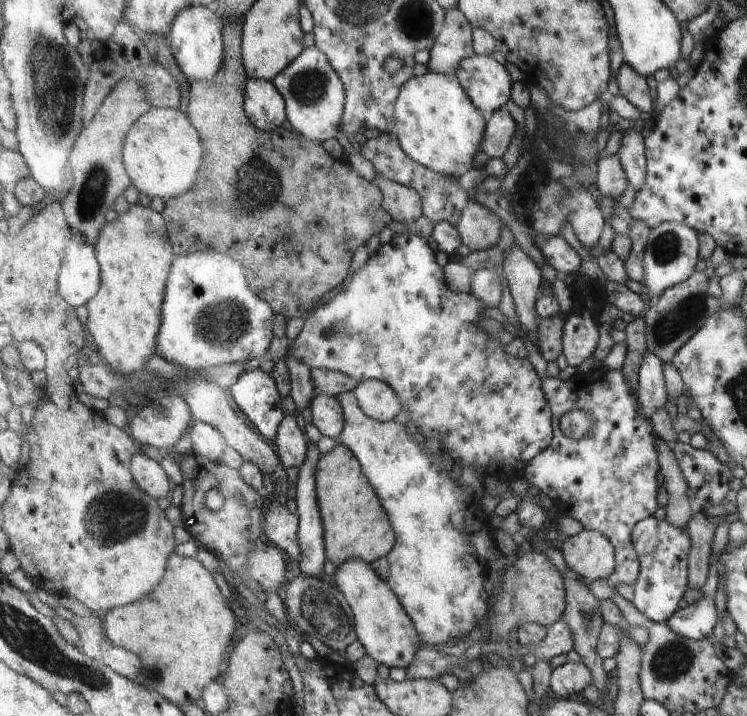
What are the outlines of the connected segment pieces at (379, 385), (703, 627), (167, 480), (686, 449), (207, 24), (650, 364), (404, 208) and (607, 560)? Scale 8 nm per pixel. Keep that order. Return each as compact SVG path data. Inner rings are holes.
M368 379L358 384L353 393L357 395L361 409L370 418L378 419L380 422L394 420L402 410L397 391L387 382Z
M702 595L698 602L689 604L674 613L666 622L666 626L682 638L702 640L712 635L716 620L718 620L718 612L716 612L714 600Z
M140 451L133 458L133 473L140 486L155 499L171 497L175 482L160 462Z
M678 441L672 449L687 486L696 494L699 503L696 511L702 511L704 506L722 504L730 490L731 468L720 464L708 448L696 449L690 443Z
M188 6L182 10L177 21L174 22L172 32L170 33L171 49L176 55L183 71L189 76L192 82L198 80L212 80L217 76L222 62L222 24L218 18L218 9L216 7L206 6Z
M646 352L642 358L635 394L645 417L656 410L666 410L666 403L669 399L667 398L663 364L652 352Z
M378 173L374 182L381 187L385 209L393 215L394 222L400 227L407 227L423 215L422 204L420 204L421 195L417 191L403 184L392 182L390 179L382 178Z
M582 529L580 534L568 537L561 551L568 568L585 581L608 580L616 572L616 550L601 532Z

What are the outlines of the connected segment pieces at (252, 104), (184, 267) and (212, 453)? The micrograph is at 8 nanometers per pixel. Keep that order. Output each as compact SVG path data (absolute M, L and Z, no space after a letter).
M248 79L244 107L253 125L263 131L273 131L286 120L284 99L273 81Z
M216 250L181 255L169 278L158 353L196 371L248 358L262 360L272 342L272 318L269 303L248 286L242 266L230 255Z
M199 421L193 423L189 432L194 444L193 450L197 455L220 462L226 444L218 428Z

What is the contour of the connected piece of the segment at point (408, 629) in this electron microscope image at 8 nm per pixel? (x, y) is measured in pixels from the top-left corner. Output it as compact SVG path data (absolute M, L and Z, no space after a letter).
M360 558L343 562L336 567L334 574L334 584L352 608L357 640L364 646L366 654L388 668L406 669L416 660L417 650L422 646L420 635L393 588L388 582L384 582L370 568L370 563L362 562Z

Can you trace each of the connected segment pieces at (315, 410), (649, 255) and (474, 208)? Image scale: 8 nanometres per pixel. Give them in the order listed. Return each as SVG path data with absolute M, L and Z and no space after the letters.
M317 394L309 404L312 422L322 436L328 436L337 441L345 428L344 407L337 397L327 394Z
M662 222L660 226L649 229L648 242L642 258L644 266L642 286L648 296L654 296L656 300L667 288L684 282L695 271L694 267L700 260L698 244L700 237L701 235L692 228L676 222Z
M470 197L455 227L462 244L466 244L471 251L483 251L498 242L500 218Z

